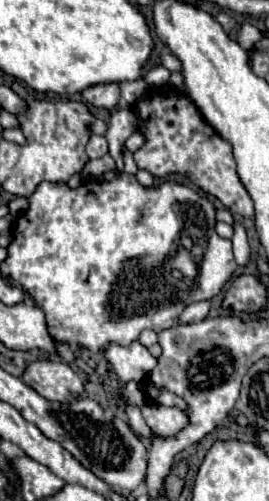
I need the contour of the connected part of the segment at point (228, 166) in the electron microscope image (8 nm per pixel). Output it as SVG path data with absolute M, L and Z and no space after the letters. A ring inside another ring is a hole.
M171 86L149 88L149 92L133 104L133 112L139 122L137 130L145 138L145 144L133 154L141 170L151 172L155 178L181 174L205 194L215 196L229 212L235 214L235 218L253 216L253 200L237 176L231 144L221 138L209 122L205 122L203 114L185 92Z

